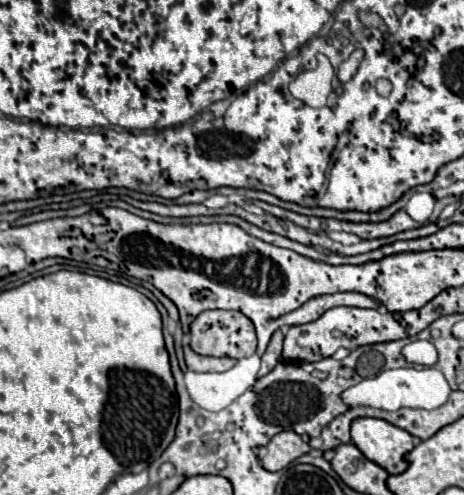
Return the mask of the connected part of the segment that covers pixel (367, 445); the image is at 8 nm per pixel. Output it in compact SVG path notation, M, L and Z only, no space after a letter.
M355 419L351 423L351 441L369 461L381 465L389 475L397 475L407 469L407 461L403 457L413 449L413 437L383 419Z

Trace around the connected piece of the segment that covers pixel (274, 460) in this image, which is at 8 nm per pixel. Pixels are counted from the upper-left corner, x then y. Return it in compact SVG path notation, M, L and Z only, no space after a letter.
M281 431L267 445L267 455L261 463L267 471L281 471L303 453L309 453L309 449L307 441L301 435L295 435L295 431Z

